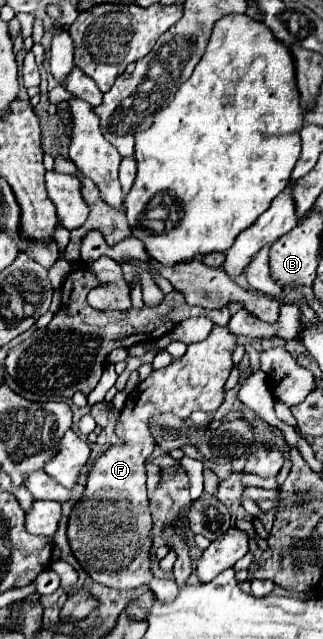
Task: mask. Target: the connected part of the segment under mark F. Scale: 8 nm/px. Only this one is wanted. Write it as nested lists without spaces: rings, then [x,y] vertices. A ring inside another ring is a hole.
[[[215,326],[203,342],[189,344],[187,354],[181,360],[173,360],[167,368],[151,372],[147,380],[127,396],[125,408],[121,410],[121,416],[115,424],[117,436],[123,440],[123,445],[111,446],[89,468],[85,492],[69,514],[67,522],[67,540],[71,552],[95,582],[117,590],[135,590],[151,582],[153,520],[149,514],[145,488],[145,460],[153,452],[155,440],[149,440],[149,416],[157,412],[173,412],[179,418],[187,418],[193,410],[215,412],[223,402],[223,386],[233,368],[233,348],[235,336],[229,334],[227,328]],[[91,496],[105,496],[103,502],[111,506],[91,508]],[[121,504],[125,508],[123,512],[119,512]]]

